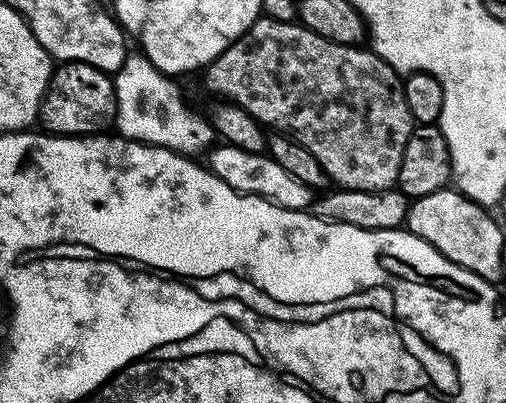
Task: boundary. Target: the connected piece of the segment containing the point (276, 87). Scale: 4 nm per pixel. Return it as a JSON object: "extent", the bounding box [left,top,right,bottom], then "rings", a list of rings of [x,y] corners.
{"extent":[202,16,414,192],"rings":[[[261,16],[206,67],[202,77],[205,88],[217,94],[220,100],[227,99],[231,105],[242,107],[269,131],[286,134],[302,144],[302,148],[309,150],[314,160],[322,164],[329,183],[339,189],[378,192],[396,186],[402,152],[406,152],[406,140],[410,140],[414,123],[406,105],[401,75],[371,48],[326,40],[326,36],[310,32],[310,28],[301,26],[299,21],[283,22]]]}

